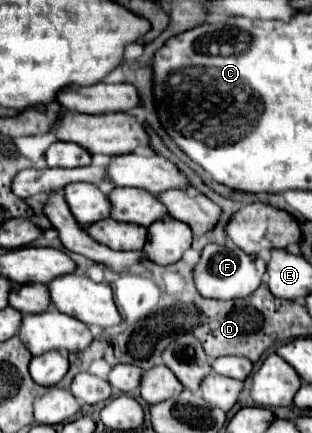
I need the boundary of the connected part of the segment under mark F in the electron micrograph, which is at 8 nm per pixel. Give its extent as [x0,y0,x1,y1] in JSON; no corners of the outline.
[193,243,265,299]

